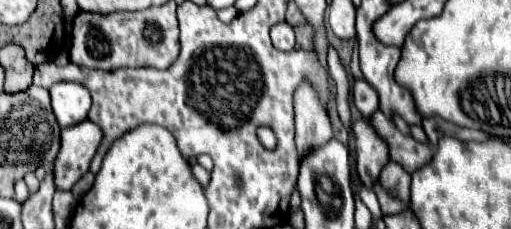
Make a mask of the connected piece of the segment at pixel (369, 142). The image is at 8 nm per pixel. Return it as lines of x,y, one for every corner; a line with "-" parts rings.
358,119
352,125
354,143
356,143
356,161
358,161
358,175
366,189
372,189
388,163
388,147
372,129
370,119

